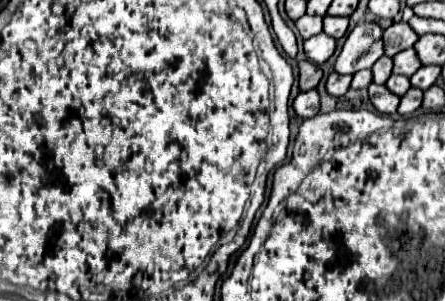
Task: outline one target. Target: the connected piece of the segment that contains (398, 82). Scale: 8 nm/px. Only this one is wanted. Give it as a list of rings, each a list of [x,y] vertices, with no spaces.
[[[392,74],[392,76],[388,78],[386,86],[388,86],[388,90],[394,92],[396,96],[402,96],[402,94],[410,88],[410,78],[406,78],[406,76],[398,76],[398,74]]]

